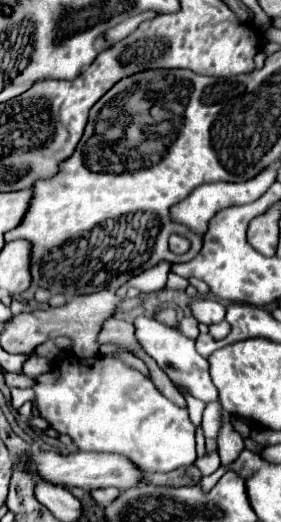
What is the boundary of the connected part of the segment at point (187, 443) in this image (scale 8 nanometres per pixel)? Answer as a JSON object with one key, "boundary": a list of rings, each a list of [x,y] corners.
{"boundary":[[[64,356],[60,366],[36,378],[36,406],[54,430],[68,434],[80,450],[120,454],[142,472],[170,472],[196,462],[194,426],[188,412],[164,398],[152,380],[116,358],[80,360]]]}

